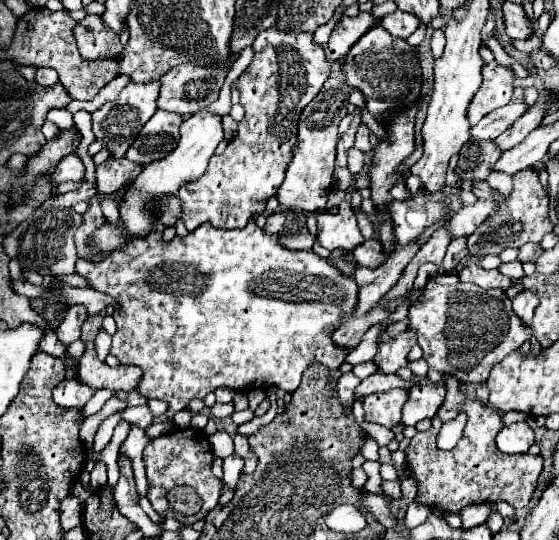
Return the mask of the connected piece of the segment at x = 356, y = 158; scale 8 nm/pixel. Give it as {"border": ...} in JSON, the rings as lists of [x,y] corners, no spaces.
{"border":[[[352,148],[348,151],[347,165],[352,175],[358,175],[363,167],[366,165],[364,159],[364,153],[362,151]]]}

